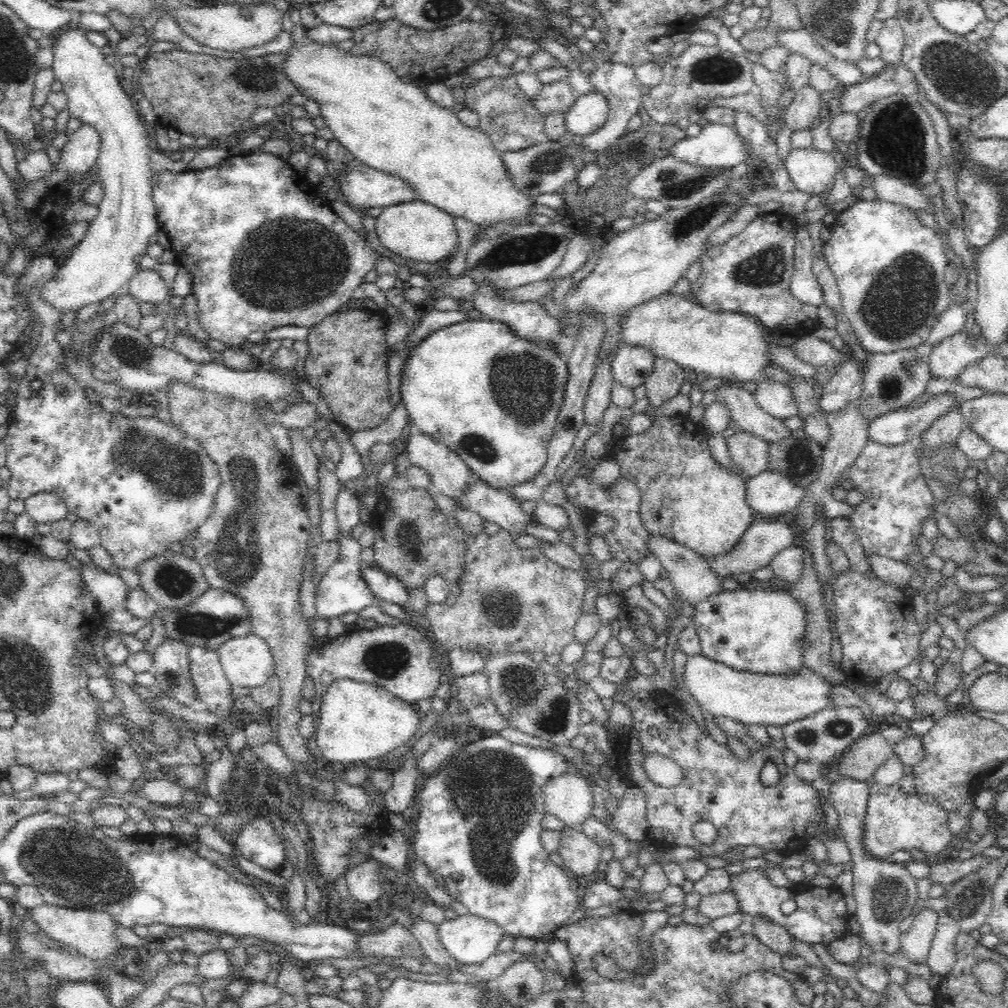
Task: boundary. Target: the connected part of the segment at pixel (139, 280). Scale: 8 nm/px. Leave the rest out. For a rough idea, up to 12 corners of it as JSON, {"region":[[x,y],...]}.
{"region":[[140,269],[125,291],[149,308],[169,300],[164,279]]}

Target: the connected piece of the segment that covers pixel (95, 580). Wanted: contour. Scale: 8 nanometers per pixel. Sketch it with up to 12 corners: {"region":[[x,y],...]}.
{"region":[[78,570],[103,616],[126,609],[129,588],[113,570]]}

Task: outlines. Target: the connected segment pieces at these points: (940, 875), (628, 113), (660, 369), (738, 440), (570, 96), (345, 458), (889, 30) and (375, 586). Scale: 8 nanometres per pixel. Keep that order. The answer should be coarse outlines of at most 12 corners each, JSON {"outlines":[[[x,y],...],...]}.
{"outlines":[[[990,857],[943,862],[931,866],[932,884],[952,886],[990,862]],[[599,60],[588,82],[608,120],[577,144],[597,155],[627,133],[641,107],[632,66]],[[655,358],[644,383],[656,414],[676,398],[684,382],[684,369],[665,358]],[[736,429],[726,440],[739,474],[768,468],[765,440]],[[567,80],[544,84],[532,98],[544,117],[566,114],[579,94]],[[335,420],[326,429],[342,450],[340,464],[331,468],[340,484],[358,477],[361,458],[346,428]],[[897,19],[882,22],[875,43],[886,65],[900,62],[905,33]],[[362,565],[363,578],[376,600],[409,606],[407,589],[373,565]]]}

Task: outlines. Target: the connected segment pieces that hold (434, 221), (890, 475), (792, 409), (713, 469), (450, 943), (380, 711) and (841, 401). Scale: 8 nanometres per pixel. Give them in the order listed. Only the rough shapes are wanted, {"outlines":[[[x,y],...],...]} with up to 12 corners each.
{"outlines":[[[422,201],[384,208],[380,242],[439,264],[458,250],[454,217]],[[868,440],[846,472],[863,552],[906,563],[934,496],[914,441]],[[773,378],[757,383],[758,406],[774,418],[800,411],[791,388]],[[690,415],[620,436],[610,459],[650,535],[702,558],[757,520],[746,480]],[[470,913],[438,924],[460,965],[499,951],[498,923]],[[336,680],[314,723],[319,758],[376,762],[420,728],[415,704]],[[843,363],[823,386],[826,414],[860,400],[864,368]]]}

